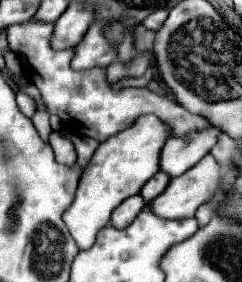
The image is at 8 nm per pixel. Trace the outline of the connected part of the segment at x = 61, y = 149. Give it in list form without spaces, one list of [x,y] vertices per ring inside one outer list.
[[[53,130],[51,136],[49,136],[49,144],[55,150],[57,162],[61,162],[61,164],[75,164],[77,152],[75,152],[73,142],[67,136],[63,136],[59,130]]]

